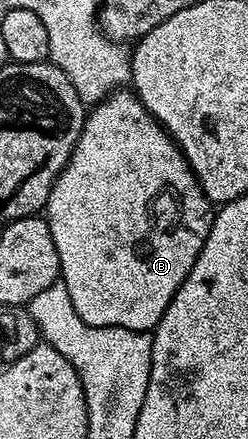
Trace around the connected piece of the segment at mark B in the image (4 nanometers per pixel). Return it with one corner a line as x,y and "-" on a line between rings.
115,90
102,103
93,105
89,109
70,160
52,186
52,194
46,203
44,216
52,230
52,242
56,242
56,254
60,258
60,283
68,290
68,298
72,298
72,306
76,314
80,314
80,318
84,318
88,326
123,328
137,332
150,332
160,322
164,310
168,310
168,302
172,302
176,290
180,290
184,278
188,278
214,221
210,200
204,194
196,174
190,169
190,163
178,149
178,143
166,133
160,121
138,101
137,95
130,90

